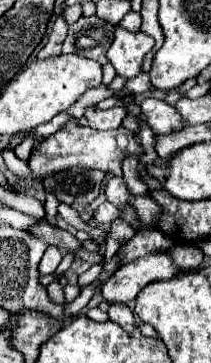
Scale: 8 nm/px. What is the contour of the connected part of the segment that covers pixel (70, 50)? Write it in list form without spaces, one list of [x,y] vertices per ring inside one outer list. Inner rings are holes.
[[[81,16],[69,26],[67,40],[63,42],[65,54],[79,54],[99,64],[107,64],[107,50],[113,44],[115,26],[99,16]]]

